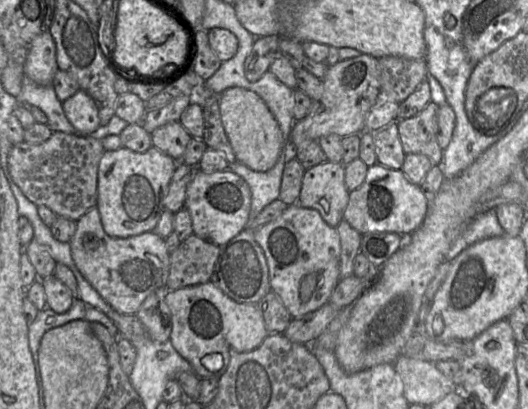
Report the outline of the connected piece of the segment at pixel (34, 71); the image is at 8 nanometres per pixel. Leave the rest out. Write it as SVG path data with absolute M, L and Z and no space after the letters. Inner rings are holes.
M44 30L30 44L24 74L39 85L52 85L58 69L55 42L50 32Z

